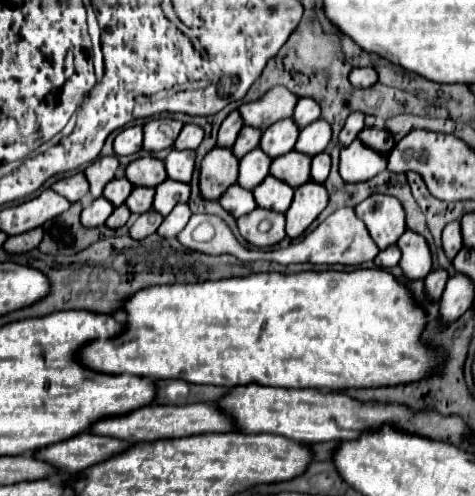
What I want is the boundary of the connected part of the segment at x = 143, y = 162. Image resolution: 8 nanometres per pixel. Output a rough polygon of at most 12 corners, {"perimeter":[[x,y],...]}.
{"perimeter":[[143,156],[127,166],[133,186],[155,188],[167,178],[163,162]]}

